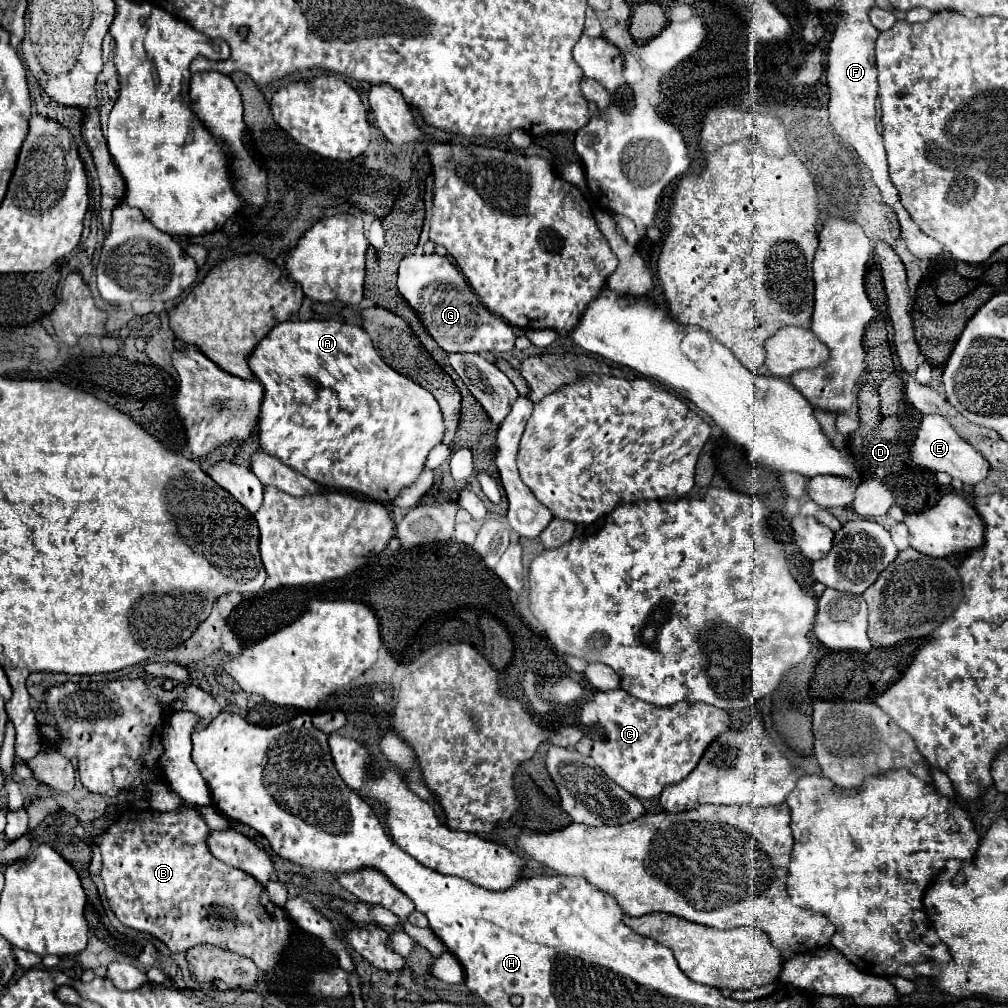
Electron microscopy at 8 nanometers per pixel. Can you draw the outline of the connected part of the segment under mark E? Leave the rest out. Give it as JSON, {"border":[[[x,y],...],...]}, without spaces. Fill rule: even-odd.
{"border":[[[924,415],[918,429],[918,437],[912,447],[912,463],[930,471],[944,471],[954,479],[960,479],[964,485],[976,485],[988,475],[988,461],[976,451],[968,441],[964,441],[942,415]]]}

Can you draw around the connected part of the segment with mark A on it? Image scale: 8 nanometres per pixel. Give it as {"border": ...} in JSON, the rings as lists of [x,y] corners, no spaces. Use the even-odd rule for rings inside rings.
{"border":[[[308,320],[308,321],[284,321],[280,325],[276,325],[254,349],[254,353],[248,359],[256,379],[262,383],[264,387],[264,401],[262,401],[262,409],[260,409],[260,423],[258,423],[258,439],[260,439],[260,449],[268,455],[278,457],[282,463],[286,463],[288,467],[300,471],[302,475],[310,477],[312,481],[316,481],[318,485],[326,487],[326,489],[336,489],[336,491],[354,491],[354,493],[362,493],[374,501],[392,501],[404,487],[412,485],[420,471],[424,469],[426,463],[426,455],[430,453],[430,449],[438,443],[442,443],[442,435],[444,435],[444,423],[442,423],[442,413],[438,407],[438,401],[432,397],[430,391],[426,391],[424,387],[416,385],[414,381],[406,379],[404,375],[396,373],[394,369],[390,369],[376,353],[368,333],[358,327],[358,325],[348,325],[348,323],[338,323],[336,320]]]}

